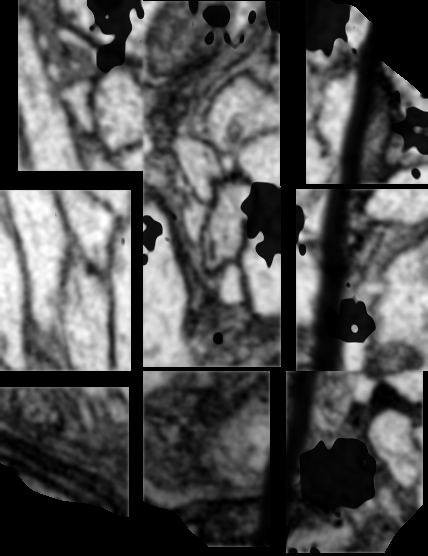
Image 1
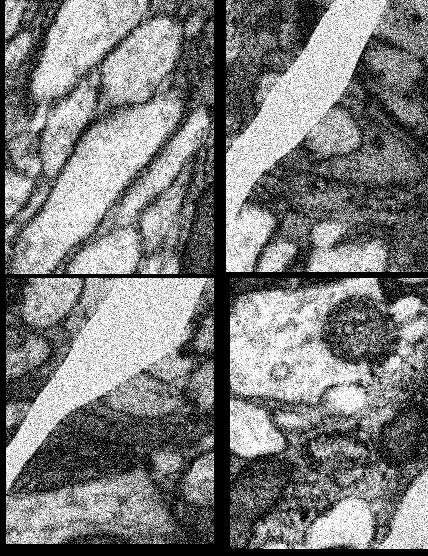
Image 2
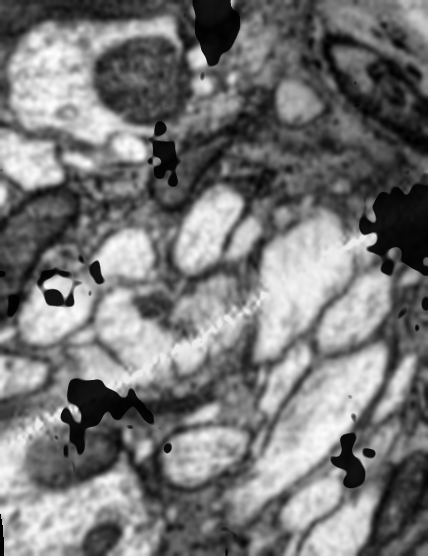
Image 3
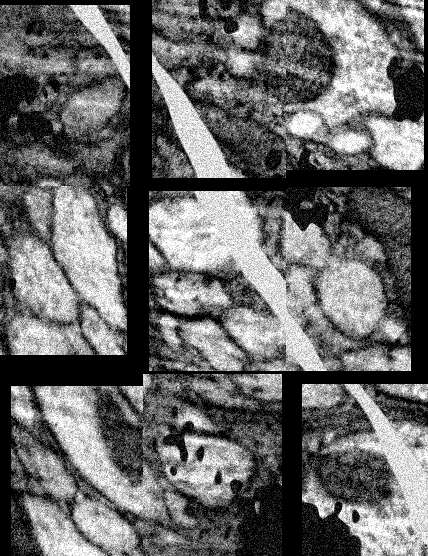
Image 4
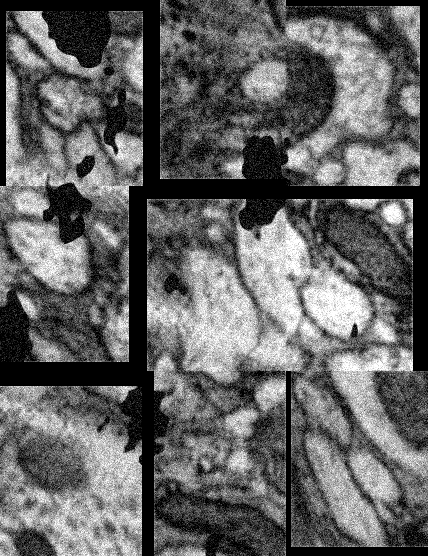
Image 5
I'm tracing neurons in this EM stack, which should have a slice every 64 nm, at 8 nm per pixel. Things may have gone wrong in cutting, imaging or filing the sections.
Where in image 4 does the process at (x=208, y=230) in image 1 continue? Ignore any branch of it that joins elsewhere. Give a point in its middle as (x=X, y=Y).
(x=188, y=297)

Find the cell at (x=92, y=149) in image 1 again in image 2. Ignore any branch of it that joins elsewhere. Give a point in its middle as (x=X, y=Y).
(x=66, y=122)

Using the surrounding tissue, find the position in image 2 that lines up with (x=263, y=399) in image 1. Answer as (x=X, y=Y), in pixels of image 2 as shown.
(x=325, y=181)

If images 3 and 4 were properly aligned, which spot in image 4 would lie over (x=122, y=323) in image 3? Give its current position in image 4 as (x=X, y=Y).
(x=297, y=310)

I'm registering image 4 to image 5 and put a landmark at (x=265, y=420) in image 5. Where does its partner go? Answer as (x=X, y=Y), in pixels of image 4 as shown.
(x=266, y=30)

